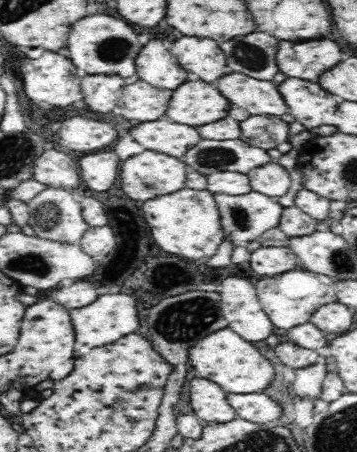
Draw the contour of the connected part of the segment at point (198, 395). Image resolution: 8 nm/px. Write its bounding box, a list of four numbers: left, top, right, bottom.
[189,376,236,424]

